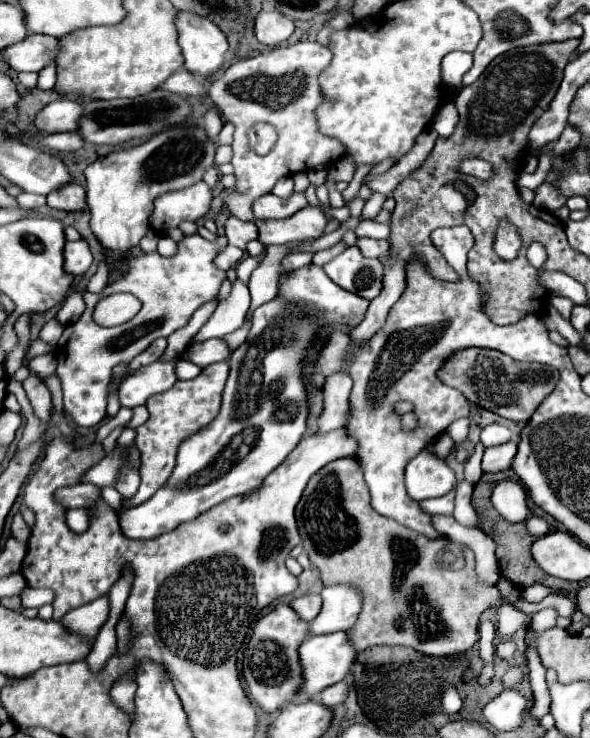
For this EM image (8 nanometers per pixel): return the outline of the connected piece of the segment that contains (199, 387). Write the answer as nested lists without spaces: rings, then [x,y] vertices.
[[[212,363],[202,369],[202,373],[196,379],[190,381],[176,381],[174,387],[170,387],[164,393],[152,395],[146,403],[148,407],[148,421],[136,429],[136,439],[134,443],[138,445],[142,453],[142,465],[140,465],[140,489],[134,497],[124,499],[122,505],[130,507],[136,505],[140,499],[150,499],[166,481],[168,475],[174,469],[174,459],[178,447],[196,431],[206,427],[208,423],[214,421],[220,409],[220,397],[222,389],[228,377],[228,363]]]

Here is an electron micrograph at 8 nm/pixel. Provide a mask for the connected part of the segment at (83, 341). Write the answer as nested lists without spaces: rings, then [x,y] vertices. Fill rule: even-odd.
[[[198,233],[184,235],[178,241],[178,251],[172,257],[162,257],[158,251],[152,253],[132,253],[128,259],[120,263],[120,277],[106,285],[102,293],[84,293],[86,311],[82,317],[64,327],[62,339],[56,345],[58,369],[56,375],[62,381],[64,391],[64,411],[72,417],[78,427],[96,427],[106,419],[106,389],[112,379],[112,371],[118,365],[130,363],[136,355],[140,355],[154,339],[168,337],[180,327],[184,327],[190,315],[208,299],[218,295],[218,289],[226,277],[226,271],[214,267],[214,255],[226,247],[226,237],[218,237],[218,241],[206,241]],[[126,291],[142,301],[142,309],[126,321],[126,325],[118,327],[100,327],[92,319],[94,305],[110,293]]]

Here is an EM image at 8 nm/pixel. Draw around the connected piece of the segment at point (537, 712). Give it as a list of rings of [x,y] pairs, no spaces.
[[[534,643],[526,645],[526,659],[528,659],[528,671],[530,671],[528,677],[530,677],[532,691],[534,691],[534,705],[530,707],[528,715],[534,719],[540,719],[550,709],[550,695],[548,695],[548,685],[544,679],[544,667],[540,663],[540,655]]]

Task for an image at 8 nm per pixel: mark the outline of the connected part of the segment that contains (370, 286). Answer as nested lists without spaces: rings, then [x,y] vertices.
[[[348,247],[330,263],[324,263],[326,275],[342,289],[374,299],[382,289],[382,265],[378,259],[366,259],[358,247]]]

